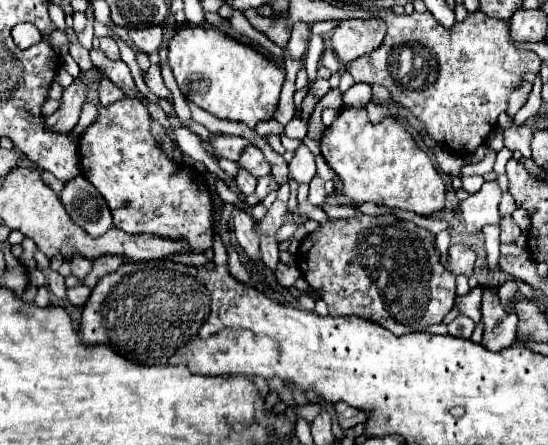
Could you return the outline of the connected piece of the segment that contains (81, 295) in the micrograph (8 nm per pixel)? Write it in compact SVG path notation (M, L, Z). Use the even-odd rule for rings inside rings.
M84 284L68 290L68 300L70 300L70 304L74 304L74 306L84 306L86 300L88 300L88 296L90 296L90 288L84 286Z

